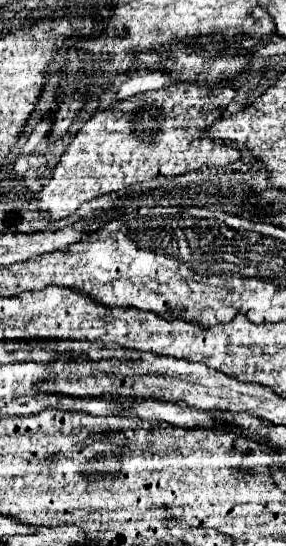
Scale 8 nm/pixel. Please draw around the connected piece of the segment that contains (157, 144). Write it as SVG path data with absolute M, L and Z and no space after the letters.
M183 82L131 96L97 112L77 132L47 186L39 192L41 206L49 210L53 220L61 220L71 216L83 202L127 190L155 176L179 176L205 166L223 168L237 162L241 158L239 150L219 146L213 138L203 136L225 114L233 98L235 90L229 86L199 88Z

